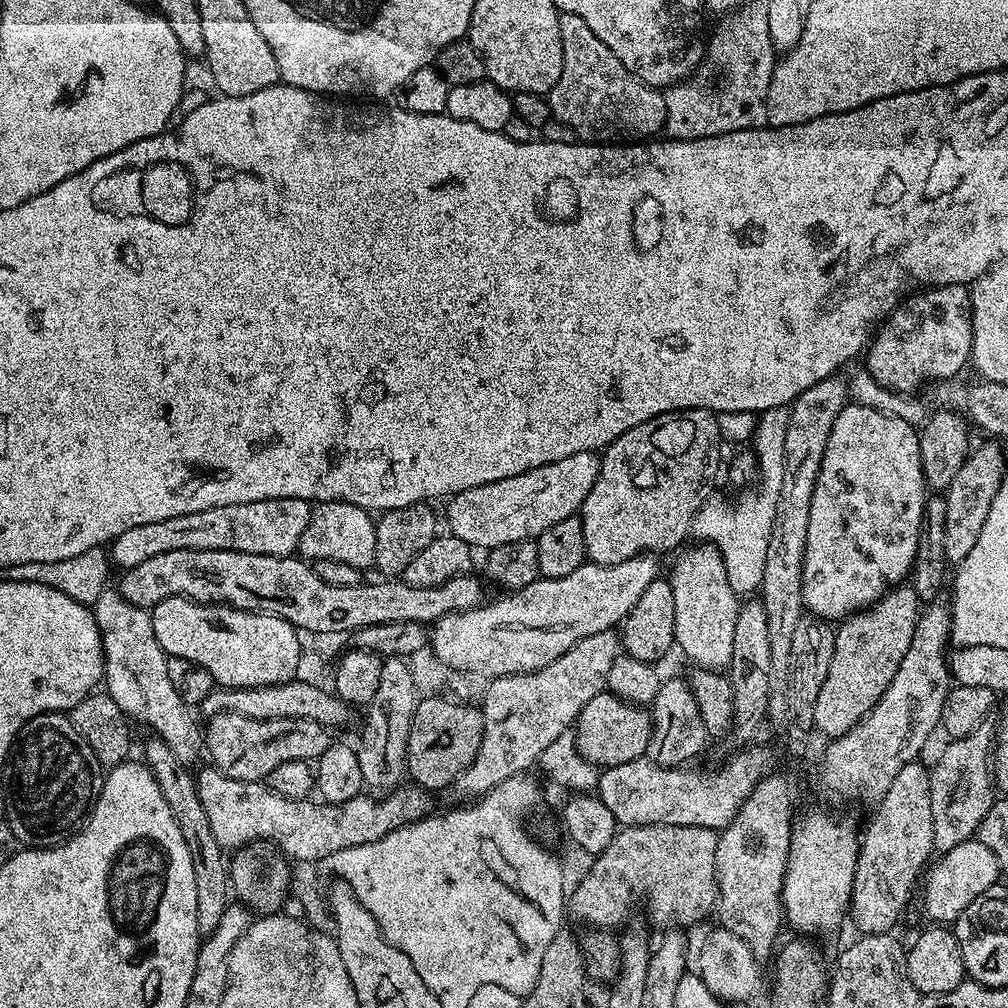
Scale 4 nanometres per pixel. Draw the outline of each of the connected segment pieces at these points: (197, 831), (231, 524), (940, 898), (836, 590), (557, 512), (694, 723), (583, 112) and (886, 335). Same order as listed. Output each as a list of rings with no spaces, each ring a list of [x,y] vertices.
[[[148,738],[145,742],[142,760],[154,774],[162,796],[170,806],[170,814],[174,814],[174,822],[178,822],[178,830],[182,830],[186,850],[190,850],[190,858],[194,862],[194,890],[198,890],[198,930],[202,934],[213,932],[218,922],[222,922],[222,914],[230,903],[230,868],[226,863],[225,851],[210,830],[210,818],[206,818],[206,808],[198,798],[193,773],[187,765],[174,758],[166,742],[155,738]]]
[[[282,498],[281,500],[263,500],[262,502],[246,502],[245,504],[235,504],[234,506],[218,506],[214,510],[202,510],[198,514],[186,514],[178,518],[170,518],[166,522],[150,522],[146,526],[134,526],[134,530],[126,530],[117,540],[110,545],[110,560],[117,569],[133,568],[138,566],[138,562],[146,562],[146,558],[154,558],[154,554],[166,554],[170,550],[234,550],[235,552],[245,552],[246,554],[266,554],[267,556],[290,556],[300,547],[300,539],[306,531],[306,526],[312,517],[313,505],[302,498]]]
[[[978,838],[961,842],[959,846],[943,853],[939,859],[936,865],[933,863],[927,869],[922,880],[924,912],[932,922],[955,922],[962,910],[966,910],[966,906],[970,906],[970,902],[978,898],[978,894],[986,894],[986,890],[997,884],[1002,876],[998,858],[994,858],[990,846],[986,846]]]
[[[847,403],[834,419],[810,503],[801,578],[805,609],[821,620],[840,622],[853,612],[871,608],[887,592],[903,585],[909,579],[918,554],[925,499],[917,425],[893,416],[891,412]]]
[[[583,452],[526,470],[526,474],[514,474],[514,478],[502,478],[486,486],[462,490],[447,501],[447,531],[476,550],[491,550],[519,540],[535,540],[550,530],[550,526],[579,513],[599,473],[600,456],[595,452]]]
[[[687,679],[668,680],[661,683],[658,694],[650,705],[652,714],[652,733],[648,743],[647,759],[663,768],[678,768],[687,765],[704,747],[710,743],[706,722],[702,722],[702,713],[698,702],[694,702],[692,685]]]
[[[560,13],[560,37],[564,51],[562,74],[546,93],[546,99],[553,117],[570,126],[577,141],[631,144],[647,141],[663,129],[666,118],[664,92],[626,70],[626,66],[614,58],[614,50],[599,40],[578,14]]]
[[[941,284],[917,291],[897,308],[900,309],[877,332],[875,329],[866,348],[866,370],[879,384],[892,392],[916,394],[927,380],[948,382],[963,370],[964,364],[966,368],[972,358],[972,297],[965,285]]]

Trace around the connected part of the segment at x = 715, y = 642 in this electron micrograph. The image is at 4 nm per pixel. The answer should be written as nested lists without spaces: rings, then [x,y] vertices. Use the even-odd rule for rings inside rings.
[[[707,542],[693,545],[679,553],[681,556],[670,573],[674,590],[675,647],[681,648],[693,660],[693,665],[720,672],[732,663],[734,626],[738,626],[741,601],[730,586],[730,578],[726,578],[726,566],[719,550]]]

